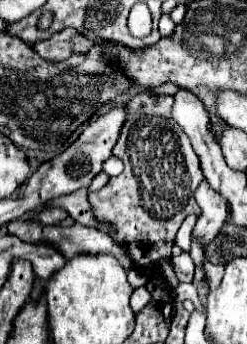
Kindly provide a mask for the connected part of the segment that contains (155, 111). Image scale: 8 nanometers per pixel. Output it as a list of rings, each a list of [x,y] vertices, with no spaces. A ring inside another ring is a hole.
[[[143,91],[129,103],[131,115],[127,115],[127,125],[123,125],[123,135],[119,135],[113,151],[125,163],[125,171],[119,177],[109,177],[103,189],[89,193],[89,203],[99,221],[107,221],[117,229],[117,241],[133,257],[133,263],[155,273],[159,261],[171,255],[181,221],[189,213],[199,215],[193,193],[203,179],[203,171],[189,137],[171,119],[171,95]],[[133,243],[151,247],[153,251],[133,251]]]

